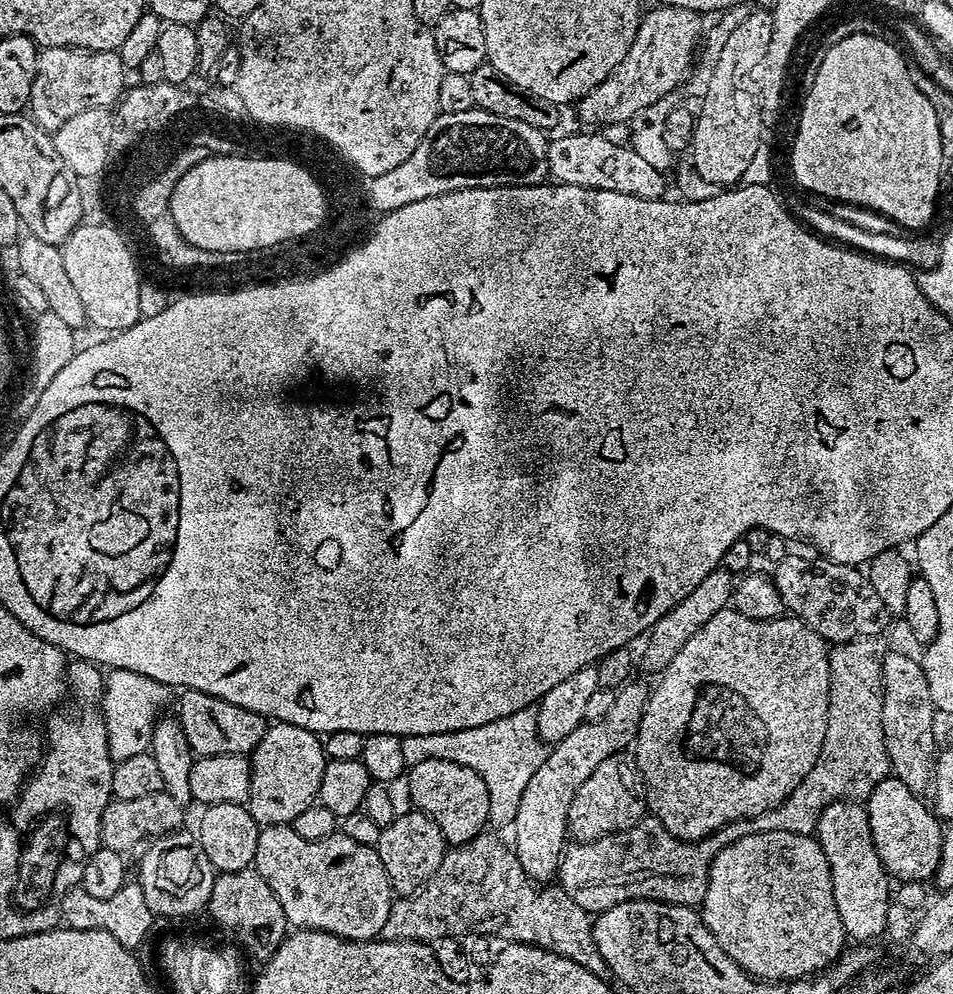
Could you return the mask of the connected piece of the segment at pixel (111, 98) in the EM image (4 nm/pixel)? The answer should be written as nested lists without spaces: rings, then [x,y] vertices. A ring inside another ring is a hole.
[[[68,48],[43,49],[36,58],[36,77],[28,99],[30,115],[45,132],[55,134],[74,114],[82,114],[80,104],[100,102],[100,107],[110,107],[119,100],[126,88],[124,75],[119,51],[96,52],[96,58],[88,52],[88,58],[78,60],[76,54],[68,54]]]

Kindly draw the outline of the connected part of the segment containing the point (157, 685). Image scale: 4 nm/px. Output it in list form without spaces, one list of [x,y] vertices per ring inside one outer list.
[[[114,668],[103,677],[102,715],[108,735],[108,753],[113,761],[133,758],[151,749],[156,721],[173,696],[173,689],[167,684],[146,678],[146,674],[138,674],[134,670]]]

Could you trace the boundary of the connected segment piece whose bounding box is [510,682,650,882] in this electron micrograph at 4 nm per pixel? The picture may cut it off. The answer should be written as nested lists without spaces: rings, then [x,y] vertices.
[[[629,682],[616,692],[613,708],[604,717],[598,718],[598,722],[580,724],[578,730],[566,734],[562,742],[551,745],[545,760],[527,783],[517,816],[510,827],[510,844],[518,862],[522,862],[522,870],[526,870],[533,882],[548,882],[551,876],[553,879],[557,875],[560,857],[566,847],[564,835],[567,837],[570,832],[568,811],[582,782],[586,782],[586,778],[590,778],[590,774],[594,774],[594,770],[598,770],[599,764],[606,762],[606,758],[625,751],[635,741],[650,691],[649,685],[636,683]]]

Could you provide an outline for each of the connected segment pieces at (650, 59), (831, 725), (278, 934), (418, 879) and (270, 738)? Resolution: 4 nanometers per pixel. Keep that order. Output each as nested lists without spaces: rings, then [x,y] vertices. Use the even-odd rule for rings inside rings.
[[[661,6],[653,12],[645,11],[638,34],[634,34],[634,42],[630,50],[626,50],[626,58],[622,58],[620,65],[601,84],[594,86],[590,94],[575,101],[574,109],[581,125],[627,124],[638,110],[667,101],[692,64],[692,55],[700,40],[700,20],[701,13],[694,10]]]
[[[868,638],[855,646],[837,644],[829,651],[828,725],[818,762],[814,762],[810,774],[802,778],[800,785],[777,808],[754,818],[727,824],[722,830],[724,844],[746,834],[768,834],[770,830],[811,836],[827,804],[834,800],[867,801],[874,786],[889,779],[890,767],[883,732],[883,660],[886,652],[880,649],[880,642],[879,639]]]
[[[254,867],[219,873],[212,880],[206,912],[212,915],[213,922],[222,931],[233,936],[232,940],[249,957],[257,956],[260,962],[267,962],[274,955],[290,928],[282,910],[282,902],[274,898],[274,890],[266,886],[266,878],[262,878],[262,874],[258,874]]]
[[[411,810],[394,816],[392,822],[381,827],[375,849],[378,858],[382,858],[382,866],[393,889],[400,894],[411,894],[438,870],[446,851],[446,841],[442,830],[438,830],[438,826],[425,812]]]
[[[273,723],[266,735],[262,738],[262,742],[258,742],[258,746],[250,753],[252,762],[252,777],[250,778],[250,794],[248,795],[248,803],[246,807],[250,810],[252,817],[256,819],[257,824],[267,826],[269,824],[286,824],[291,825],[294,818],[298,818],[298,814],[302,814],[302,810],[306,810],[306,806],[317,803],[320,794],[320,782],[322,780],[322,770],[326,763],[324,754],[324,745],[321,737],[315,732],[306,730],[302,726],[294,726],[293,724]]]

